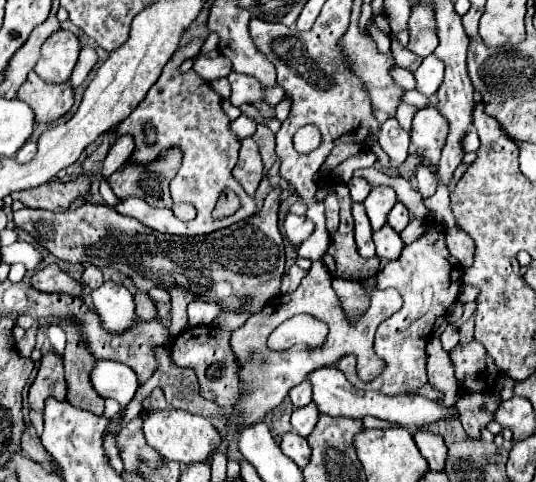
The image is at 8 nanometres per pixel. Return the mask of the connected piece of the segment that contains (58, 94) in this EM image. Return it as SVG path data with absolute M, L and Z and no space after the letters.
M34 71L22 83L16 97L20 97L24 103L32 107L32 111L36 113L36 123L58 121L70 111L74 103L70 81L60 83L60 85L50 85L42 81Z

